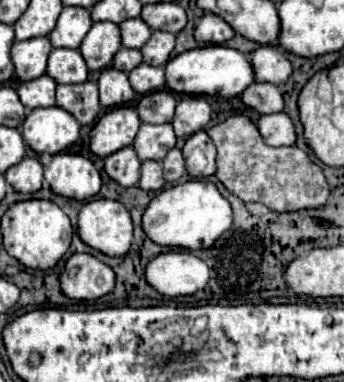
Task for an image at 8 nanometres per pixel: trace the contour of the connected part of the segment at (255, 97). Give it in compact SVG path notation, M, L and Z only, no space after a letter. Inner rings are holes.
M254 82L254 86L248 86L242 94L242 102L260 114L274 114L284 110L284 98L280 88L262 82Z

